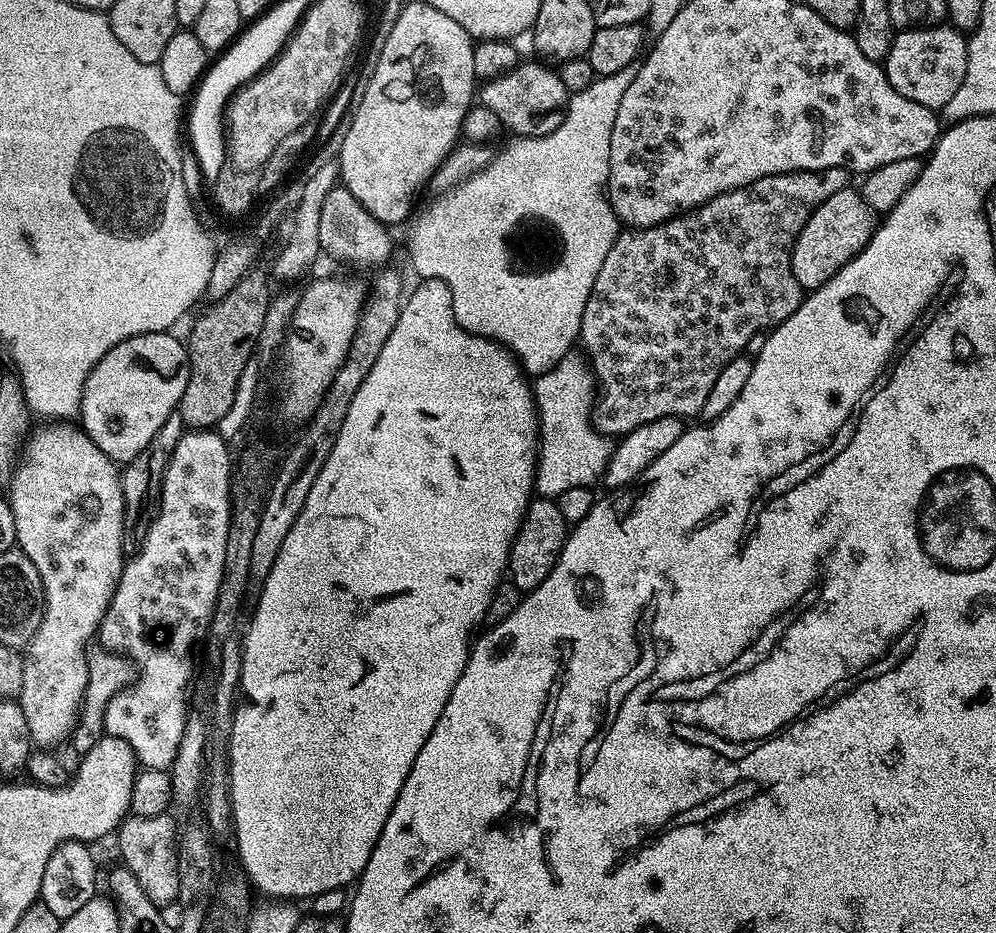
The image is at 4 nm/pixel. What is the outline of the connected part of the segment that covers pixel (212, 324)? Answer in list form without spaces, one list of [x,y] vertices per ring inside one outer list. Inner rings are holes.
[[[253,270],[240,279],[230,294],[208,306],[212,308],[197,318],[192,333],[186,336],[190,378],[178,409],[189,429],[215,429],[226,415],[226,410],[234,406],[238,382],[242,374],[249,371],[248,359],[260,344],[269,301],[267,278],[259,270]]]

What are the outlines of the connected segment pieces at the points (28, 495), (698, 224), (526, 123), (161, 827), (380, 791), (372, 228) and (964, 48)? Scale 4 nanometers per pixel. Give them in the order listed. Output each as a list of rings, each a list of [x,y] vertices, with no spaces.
[[[48,422],[45,428],[40,428],[31,433],[22,445],[22,451],[11,469],[12,481],[8,484],[6,499],[14,514],[14,530],[16,531],[16,544],[19,551],[34,562],[34,570],[42,578],[44,587],[44,617],[34,634],[34,638],[29,642],[24,657],[24,673],[22,674],[22,690],[18,697],[18,703],[22,706],[22,714],[26,714],[26,726],[30,726],[30,738],[33,745],[40,750],[52,750],[69,739],[72,731],[76,729],[76,721],[80,715],[80,704],[86,694],[86,678],[88,677],[88,653],[94,637],[100,631],[100,623],[106,614],[106,610],[112,601],[114,590],[120,581],[120,575],[126,563],[126,549],[124,547],[124,499],[122,498],[122,486],[120,485],[120,472],[117,465],[98,446],[94,446],[92,439],[84,433],[83,427],[75,423],[68,422]]]
[[[823,168],[817,172],[787,172],[774,174],[766,178],[758,178],[745,188],[735,188],[715,196],[710,202],[701,204],[691,212],[675,216],[661,224],[649,228],[634,228],[621,231],[614,246],[610,246],[610,254],[606,254],[606,262],[602,262],[602,270],[598,270],[598,278],[594,278],[594,290],[590,290],[590,298],[586,302],[586,310],[582,314],[579,343],[584,344],[583,351],[592,365],[593,373],[602,385],[602,395],[594,405],[593,423],[597,432],[609,437],[619,438],[630,430],[642,426],[646,422],[654,422],[654,418],[679,416],[681,418],[695,417],[702,410],[707,396],[710,394],[718,374],[722,374],[722,366],[743,353],[744,347],[755,335],[767,333],[777,328],[794,310],[798,310],[806,292],[801,288],[798,278],[794,278],[792,269],[792,247],[810,214],[826,202],[838,190],[849,187],[850,173],[847,168]]]
[[[543,63],[518,65],[502,77],[487,81],[479,89],[478,100],[483,107],[494,110],[501,129],[512,131],[513,137],[545,136],[564,121],[564,110],[568,107],[568,92],[559,71],[551,72]]]
[[[129,815],[115,833],[114,841],[120,847],[123,867],[138,878],[138,886],[146,890],[146,898],[161,906],[177,903],[179,874],[177,853],[178,824],[171,815],[142,818]]]
[[[430,278],[429,280],[421,279],[419,283],[420,285],[413,292],[411,289],[407,293],[406,299],[401,303],[398,322],[394,325],[394,330],[390,330],[390,338],[386,338],[386,346],[382,346],[382,354],[378,354],[378,362],[374,362],[370,374],[366,374],[366,382],[362,382],[362,386],[358,386],[358,394],[354,394],[354,402],[350,402],[350,410],[346,410],[346,422],[342,422],[342,430],[338,430],[336,435],[334,450],[330,450],[330,458],[326,458],[322,470],[318,470],[318,478],[314,478],[314,486],[310,486],[310,494],[306,494],[302,514],[298,514],[294,526],[290,526],[290,534],[286,534],[286,539],[282,541],[282,550],[278,550],[278,558],[274,558],[274,566],[270,570],[266,582],[259,585],[260,597],[256,600],[256,609],[252,612],[248,633],[243,633],[242,636],[243,652],[241,654],[239,684],[242,699],[235,705],[233,730],[226,736],[230,772],[229,794],[232,802],[231,827],[234,832],[236,830],[236,852],[240,855],[241,866],[244,867],[245,873],[243,872],[243,875],[255,887],[257,884],[265,892],[265,897],[268,898],[296,898],[292,896],[311,898],[322,894],[322,890],[347,889],[349,886],[355,885],[360,875],[364,873],[366,862],[370,862],[370,854],[382,834],[382,826],[386,826],[386,818],[390,818],[390,810],[402,790],[402,782],[406,778],[406,774],[410,774],[410,766],[414,766],[414,758],[418,758],[418,750],[422,750],[422,746],[426,746],[426,738],[430,738],[430,734],[450,698],[450,690],[454,690],[454,682],[458,682],[458,678],[462,678],[462,670],[466,666],[470,651],[470,637],[484,624],[484,615],[490,606],[490,598],[495,594],[496,587],[505,579],[508,570],[508,556],[512,552],[512,543],[516,541],[516,536],[520,533],[520,523],[528,512],[528,505],[534,499],[536,462],[538,459],[538,413],[534,399],[534,388],[529,377],[521,368],[519,360],[500,341],[489,340],[486,336],[476,336],[473,332],[467,332],[456,321],[452,313],[450,286],[446,286],[446,282],[442,282],[438,278]]]
[[[337,184],[327,192],[318,220],[318,244],[326,258],[328,256],[336,262],[362,266],[380,264],[392,250],[389,232],[389,227],[374,218],[342,184]]]
[[[951,26],[906,28],[892,37],[890,54],[882,67],[890,86],[910,102],[933,110],[942,110],[966,78],[968,42],[965,35]]]

